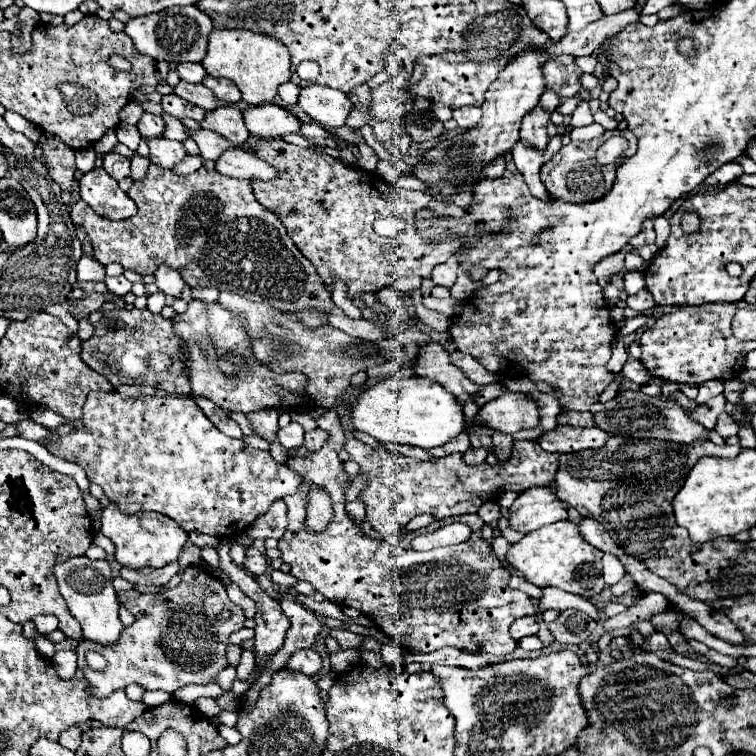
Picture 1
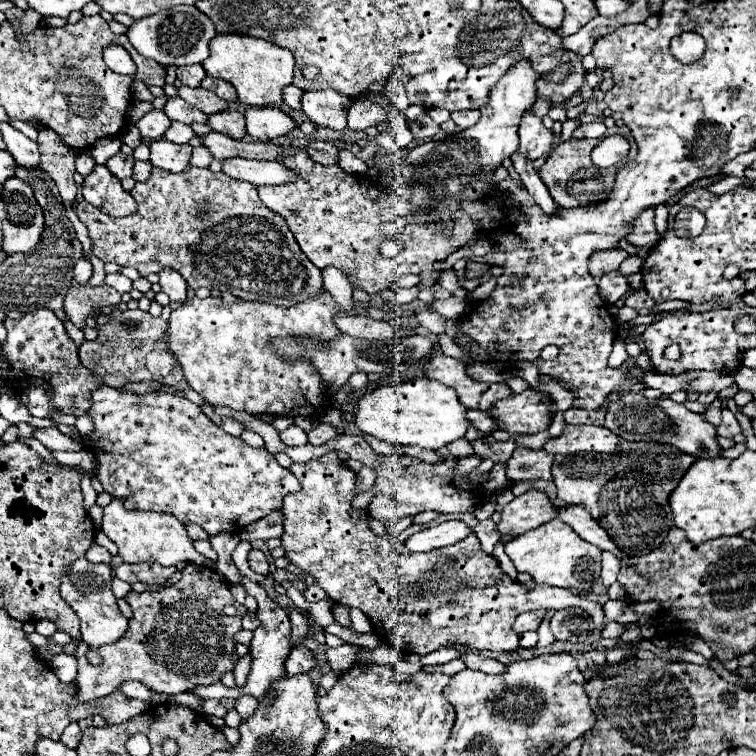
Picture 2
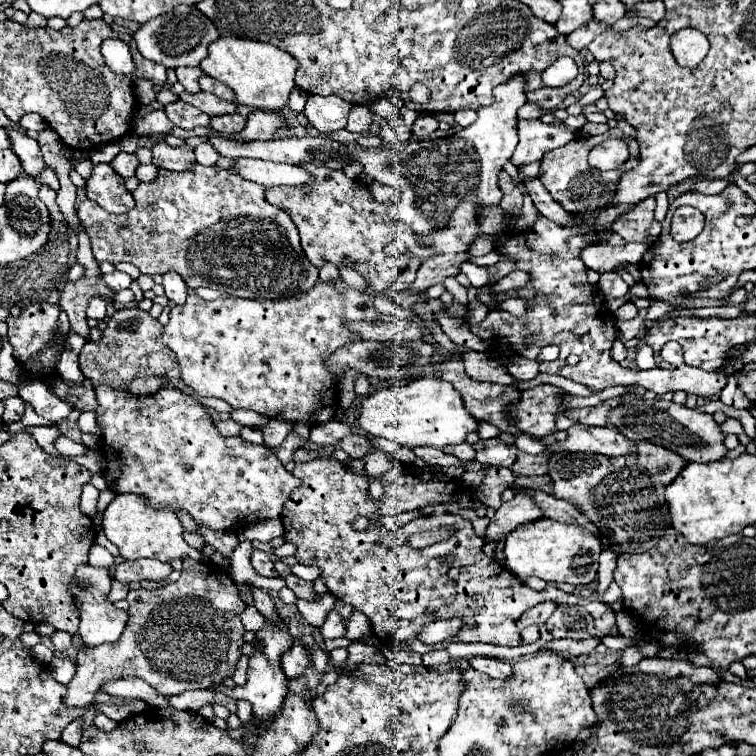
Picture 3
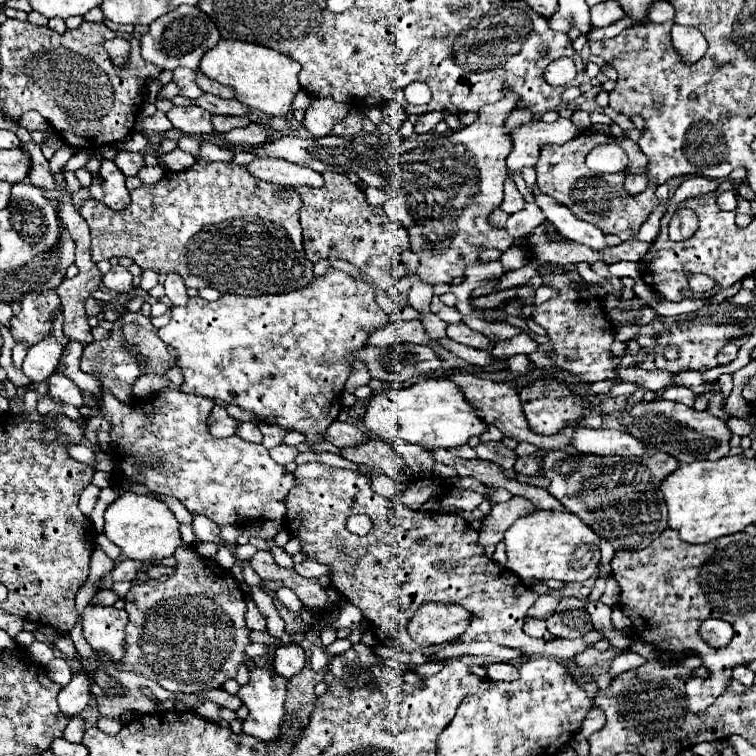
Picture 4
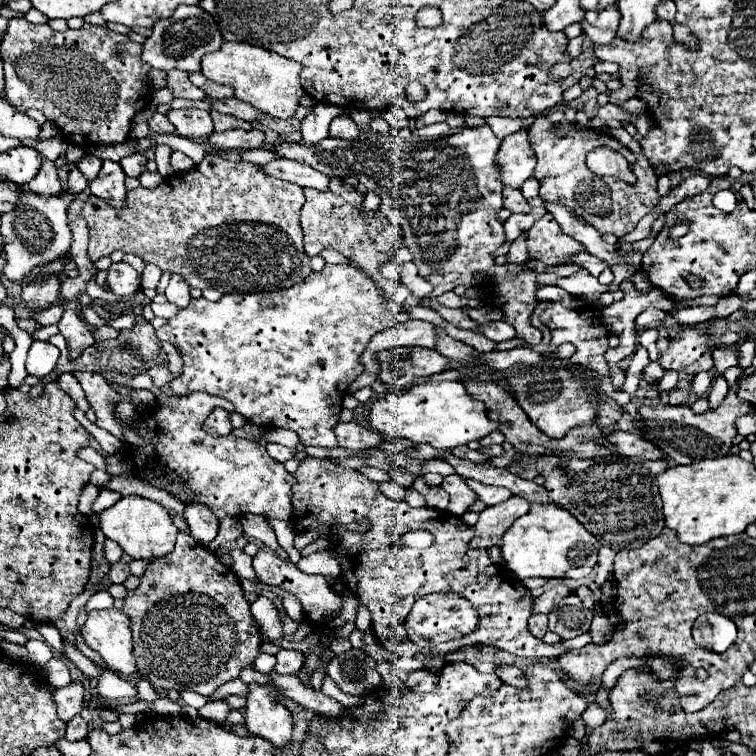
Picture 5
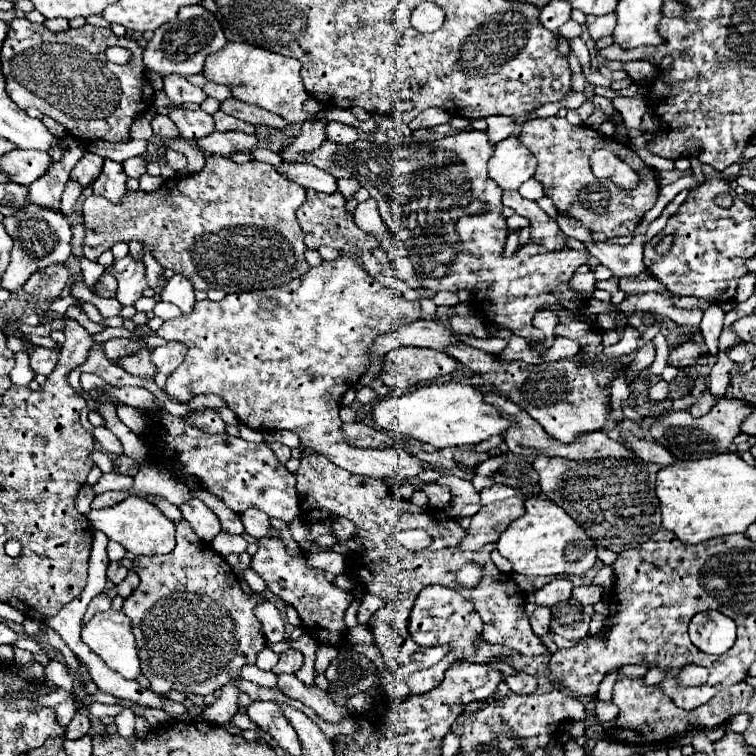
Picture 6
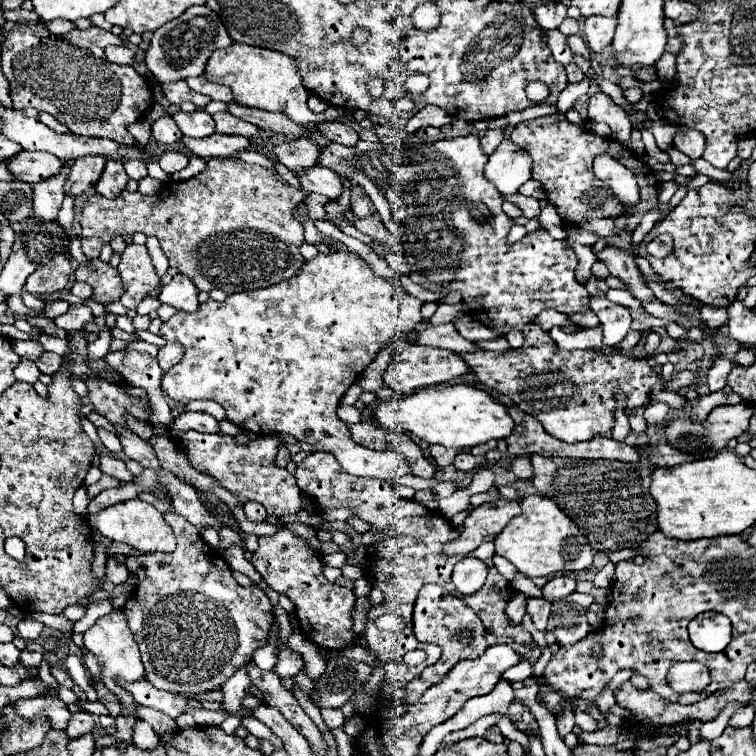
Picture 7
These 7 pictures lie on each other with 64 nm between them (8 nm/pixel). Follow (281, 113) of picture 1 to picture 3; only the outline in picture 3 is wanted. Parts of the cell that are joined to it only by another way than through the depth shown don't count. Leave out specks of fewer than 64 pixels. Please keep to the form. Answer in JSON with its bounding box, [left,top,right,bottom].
[236,112,284,142]

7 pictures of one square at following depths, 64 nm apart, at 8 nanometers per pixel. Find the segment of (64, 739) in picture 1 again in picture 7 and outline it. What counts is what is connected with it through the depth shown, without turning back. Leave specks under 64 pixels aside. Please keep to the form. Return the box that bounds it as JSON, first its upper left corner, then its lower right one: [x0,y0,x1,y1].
[66,710,94,738]

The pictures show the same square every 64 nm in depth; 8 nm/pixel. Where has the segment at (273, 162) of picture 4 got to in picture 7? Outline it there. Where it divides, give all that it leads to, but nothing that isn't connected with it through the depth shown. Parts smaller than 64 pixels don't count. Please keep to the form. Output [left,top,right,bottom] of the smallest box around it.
[300,166,342,200]

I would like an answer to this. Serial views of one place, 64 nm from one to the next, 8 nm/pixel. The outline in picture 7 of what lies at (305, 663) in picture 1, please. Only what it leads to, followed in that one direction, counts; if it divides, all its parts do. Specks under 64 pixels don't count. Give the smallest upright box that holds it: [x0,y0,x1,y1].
[274,648,304,678]

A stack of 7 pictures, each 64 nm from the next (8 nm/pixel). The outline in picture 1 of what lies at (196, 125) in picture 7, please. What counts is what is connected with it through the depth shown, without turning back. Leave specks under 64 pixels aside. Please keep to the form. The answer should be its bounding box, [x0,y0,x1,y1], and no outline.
[162,94,206,122]

